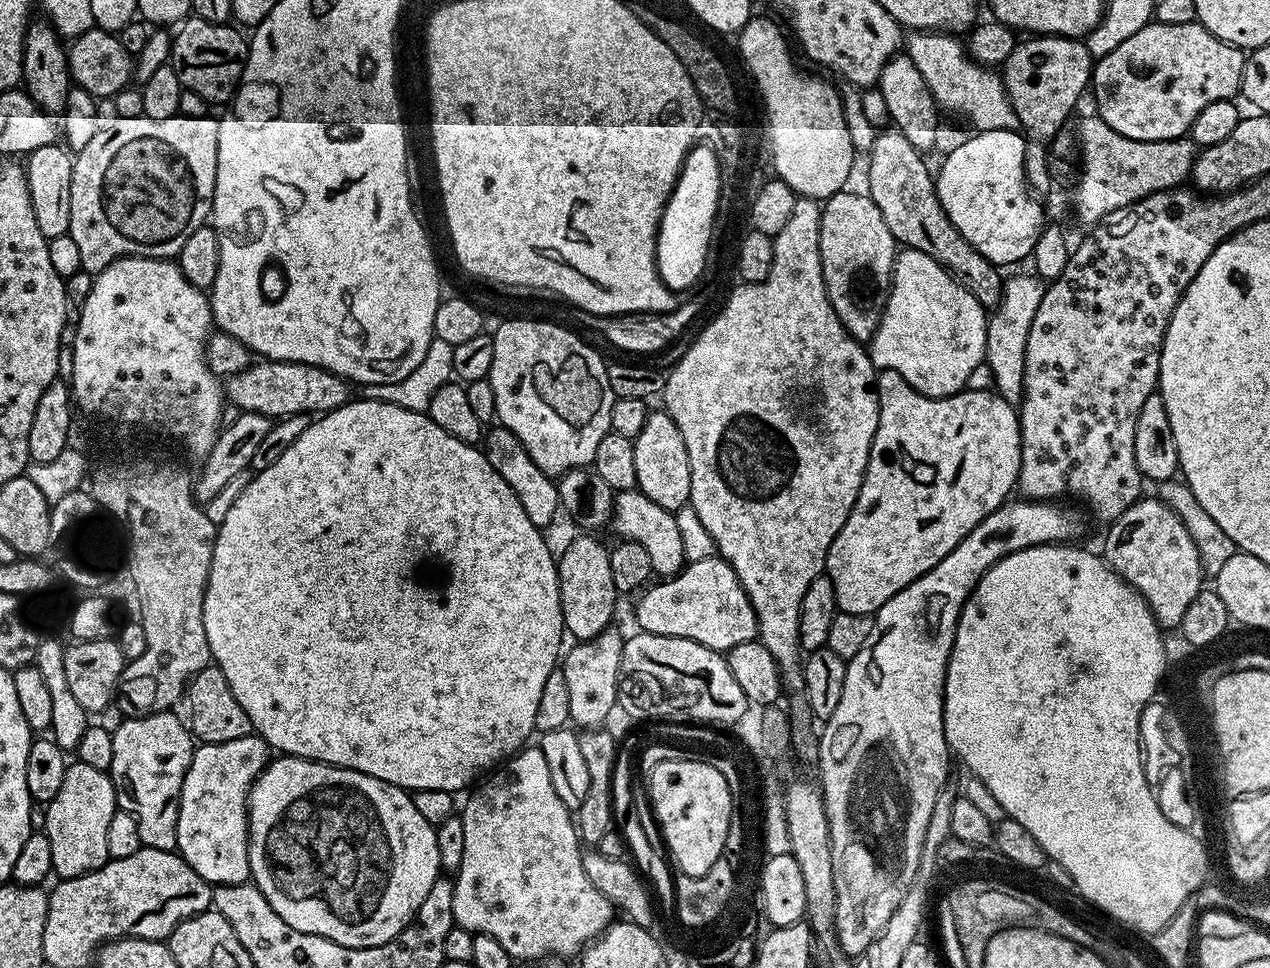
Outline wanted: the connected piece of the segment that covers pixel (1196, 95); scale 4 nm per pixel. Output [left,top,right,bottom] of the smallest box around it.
[1090,22,1245,140]

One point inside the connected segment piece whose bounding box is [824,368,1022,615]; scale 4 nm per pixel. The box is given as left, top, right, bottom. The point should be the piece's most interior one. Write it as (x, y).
(937, 466)

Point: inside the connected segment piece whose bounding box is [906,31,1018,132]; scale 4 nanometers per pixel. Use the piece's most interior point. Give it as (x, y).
(959, 84)

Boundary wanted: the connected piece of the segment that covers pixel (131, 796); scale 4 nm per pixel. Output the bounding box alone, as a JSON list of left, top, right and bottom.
[110,710,194,852]

